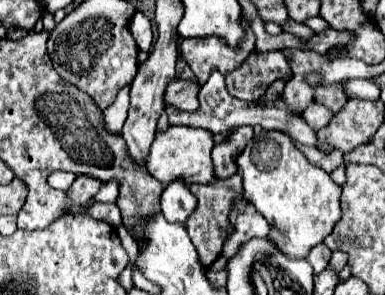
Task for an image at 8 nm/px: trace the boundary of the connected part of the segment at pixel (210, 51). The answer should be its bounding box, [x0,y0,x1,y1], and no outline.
[179,16,255,88]

